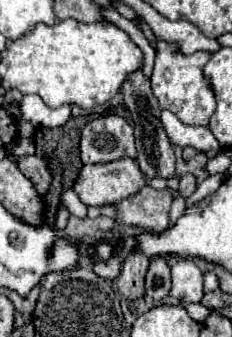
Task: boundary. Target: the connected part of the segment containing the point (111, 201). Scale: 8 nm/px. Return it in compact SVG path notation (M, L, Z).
M134 159L108 161L104 165L84 165L74 191L86 205L116 205L146 185L146 177Z

